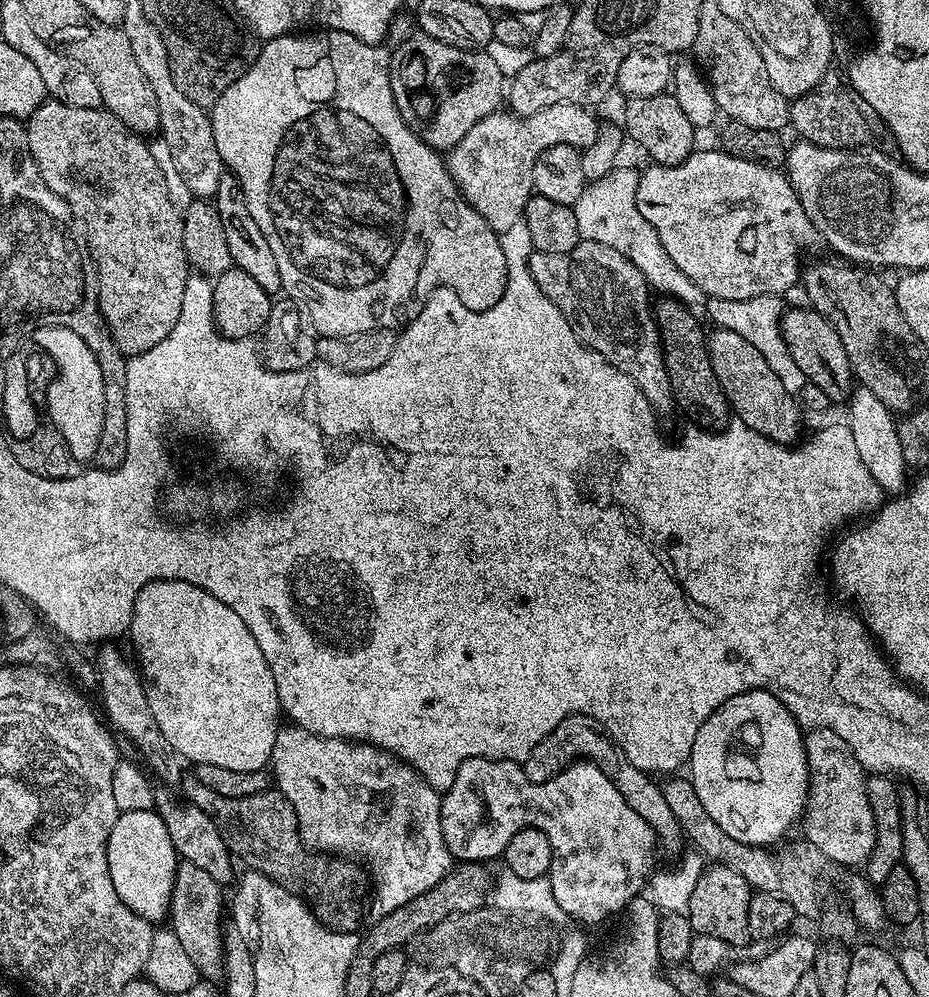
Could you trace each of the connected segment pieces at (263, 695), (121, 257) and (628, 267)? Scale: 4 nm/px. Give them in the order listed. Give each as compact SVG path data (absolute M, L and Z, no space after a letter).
M155 580L140 591L139 595L136 596L134 606L130 609L131 636L132 648L136 651L137 657L135 656L135 659L138 661L138 671L148 689L148 701L150 702L150 711L154 714L154 722L158 722L158 727L162 729L162 735L169 740L170 746L174 746L177 756L185 761L192 760L193 765L226 766L226 770L264 772L269 767L274 742L282 727L282 709L278 690L274 682L274 674L270 670L258 642L254 642L254 634L250 634L246 622L242 622L240 613L236 612L231 604L220 602L206 588L199 588L190 582Z
M49 98L42 106L38 106L38 110L34 110L32 116L28 117L26 127L31 131L32 151L36 153L36 157L40 157L40 165L44 169L44 176L48 177L48 183L52 185L52 188L59 189L64 196L67 196L68 200L72 201L73 208L76 208L76 212L87 221L89 250L92 251L93 262L96 263L96 279L100 286L100 312L104 316L104 321L116 345L126 358L142 355L146 350L158 346L158 342L162 342L162 338L166 338L166 334L174 330L174 324L178 322L178 316L182 314L182 298L186 298L190 265L184 249L184 217L181 209L179 207L176 209L176 204L172 201L173 189L166 186L166 178L158 162L154 162L154 154L150 154L148 144L140 141L143 139L137 133L129 130L113 112L103 107L71 108Z
M581 240L578 246L574 246L574 250L566 254L533 251L528 259L528 269L534 282L538 282L538 290L542 290L542 294L546 294L546 298L550 298L558 310L562 310L585 348L602 354L610 366L618 366L618 370L622 370L622 374L630 377L638 390L642 390L656 413L664 414L674 408L670 378L664 365L664 348L660 344L660 330L653 312L654 296L648 279L642 270L638 270L638 266L634 266L634 262L630 262L630 258L618 254L618 250L610 246L602 246L602 242Z

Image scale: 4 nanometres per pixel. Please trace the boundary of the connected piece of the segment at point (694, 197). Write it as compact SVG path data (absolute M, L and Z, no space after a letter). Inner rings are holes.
M715 150L716 152L693 151L692 155L686 157L677 164L652 164L648 169L640 172L638 182L638 210L642 210L642 218L654 226L658 238L662 238L662 246L666 246L666 254L674 261L674 266L690 278L690 282L704 291L708 298L726 298L727 300L745 300L746 298L758 298L759 296L780 296L788 292L792 287L797 287L802 276L802 263L800 264L800 251L808 248L812 243L817 243L818 233L816 227L810 222L806 210L802 208L802 202L794 190L794 186L789 182L787 175L780 168L767 168L758 166L754 162L746 162L742 158L734 158L729 152Z

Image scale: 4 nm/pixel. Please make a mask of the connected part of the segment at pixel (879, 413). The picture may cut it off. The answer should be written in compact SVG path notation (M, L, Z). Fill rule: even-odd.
M863 386L853 387L846 404L849 406L846 423L850 434L854 434L854 446L858 446L858 454L866 470L870 470L874 482L878 482L885 493L903 493L910 480L907 476L910 469L902 458L902 445L898 443L897 417L884 405L882 398L878 398L878 394Z

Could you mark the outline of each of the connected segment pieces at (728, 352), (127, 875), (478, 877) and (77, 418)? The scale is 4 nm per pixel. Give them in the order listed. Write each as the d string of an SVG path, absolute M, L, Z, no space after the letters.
M713 327L707 333L708 357L718 382L728 399L728 407L734 413L735 419L741 420L750 430L770 438L785 446L792 446L801 439L800 412L801 405L793 393L782 386L778 374L770 370L766 358L758 354L742 334L734 334L734 330Z
M121 812L120 817L114 822L114 830L110 830L106 862L110 870L110 882L114 882L118 898L122 898L124 905L134 910L134 914L150 922L157 922L156 920L168 916L178 857L174 842L170 842L170 830L166 830L166 822L160 817L159 812Z
M480 862L461 863L453 867L452 871L442 878L442 882L438 882L426 894L420 894L418 898L411 899L406 906L395 908L394 911L379 917L380 920L366 936L361 937L347 980L372 980L374 962L380 954L407 945L429 928L434 928L447 920L449 916L461 916L485 907L486 897L490 892L490 876L488 880L488 872L484 868L487 867Z
M46 326L34 330L31 347L45 352L56 363L56 377L47 385L47 419L62 432L73 461L96 460L96 451L104 442L104 416L106 414L106 390L102 378L102 366L91 353L90 347L73 330L62 326Z

